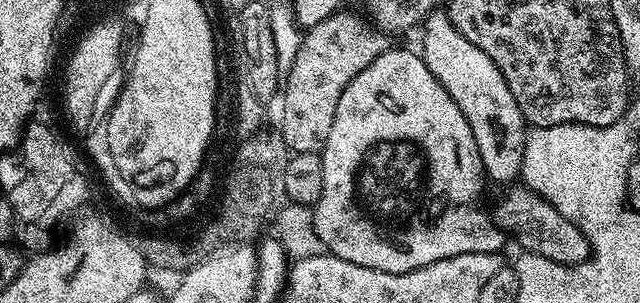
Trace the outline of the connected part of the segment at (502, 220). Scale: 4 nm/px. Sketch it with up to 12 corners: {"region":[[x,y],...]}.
{"region":[[527,186],[505,189],[495,224],[527,253],[590,259],[586,236]]}

